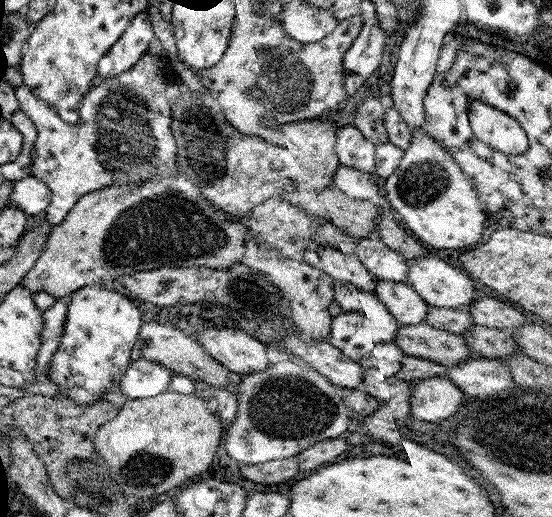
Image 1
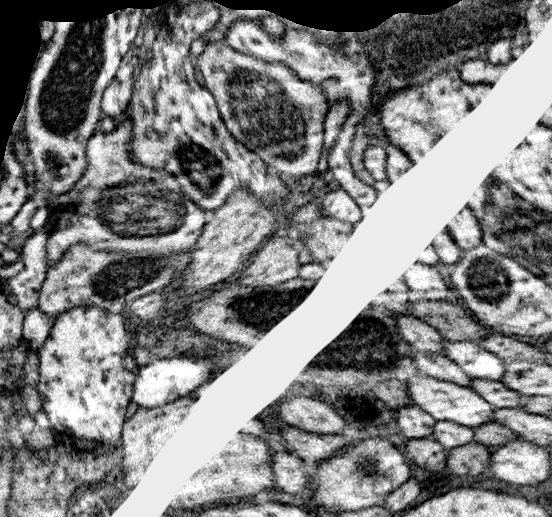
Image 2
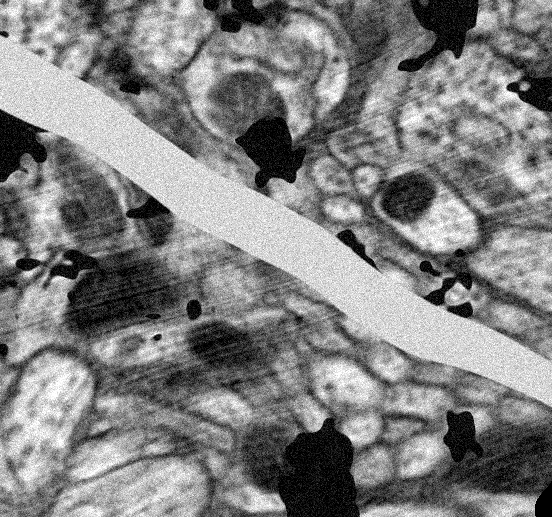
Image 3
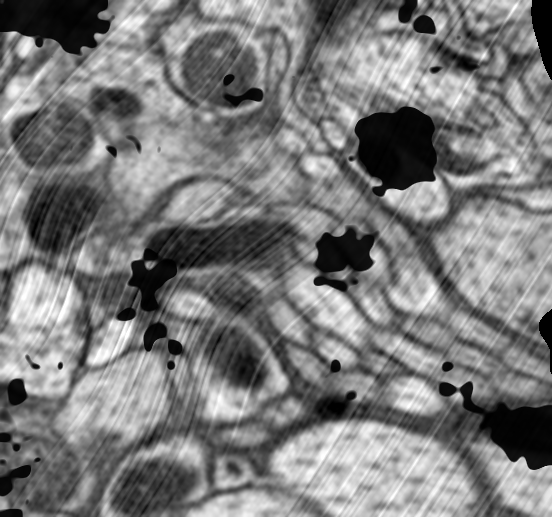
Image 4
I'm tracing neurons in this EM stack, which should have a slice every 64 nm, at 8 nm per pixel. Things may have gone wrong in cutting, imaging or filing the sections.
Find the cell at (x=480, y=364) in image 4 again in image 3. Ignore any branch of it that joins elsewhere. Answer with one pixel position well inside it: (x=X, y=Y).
(x=476, y=389)

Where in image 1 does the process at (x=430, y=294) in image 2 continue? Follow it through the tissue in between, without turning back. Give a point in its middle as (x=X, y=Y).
(x=357, y=185)

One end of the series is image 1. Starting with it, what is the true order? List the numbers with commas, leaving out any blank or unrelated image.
1, 3, 4, 2

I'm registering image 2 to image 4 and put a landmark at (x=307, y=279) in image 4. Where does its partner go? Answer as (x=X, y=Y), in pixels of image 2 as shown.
(x=420, y=379)

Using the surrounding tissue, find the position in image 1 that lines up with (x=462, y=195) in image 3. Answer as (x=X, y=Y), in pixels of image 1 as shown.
(x=474, y=194)

